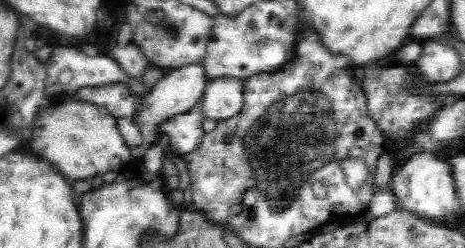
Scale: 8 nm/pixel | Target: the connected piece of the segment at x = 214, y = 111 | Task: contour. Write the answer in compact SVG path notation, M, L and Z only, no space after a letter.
M233 76L213 78L199 99L201 118L215 122L234 117L245 102L245 80Z

